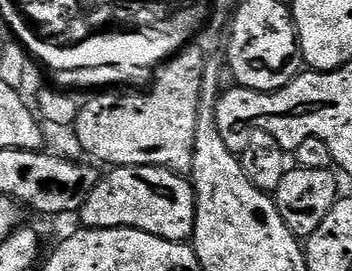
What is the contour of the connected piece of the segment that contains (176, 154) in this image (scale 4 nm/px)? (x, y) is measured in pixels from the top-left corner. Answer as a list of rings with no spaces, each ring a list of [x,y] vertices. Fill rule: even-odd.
[[[192,41],[155,68],[156,80],[149,91],[140,91],[137,95],[93,94],[96,96],[85,107],[83,104],[77,110],[74,124],[83,154],[97,164],[108,163],[109,168],[161,167],[177,173],[191,172],[194,161],[194,129],[198,125],[202,77],[208,61],[209,56],[202,53],[199,42]]]

